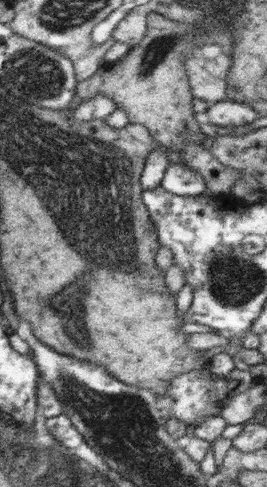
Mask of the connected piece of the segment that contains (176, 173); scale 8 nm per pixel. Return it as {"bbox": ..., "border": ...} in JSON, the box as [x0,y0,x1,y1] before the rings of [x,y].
{"bbox":[161,162,207,197],"border":[[[179,162],[167,168],[161,186],[177,196],[195,197],[207,191],[203,176]]]}

